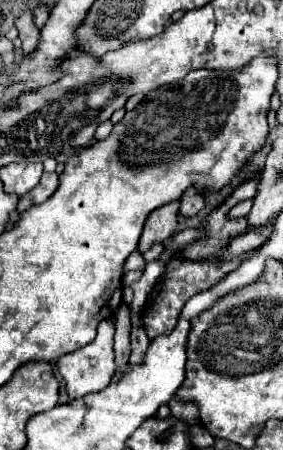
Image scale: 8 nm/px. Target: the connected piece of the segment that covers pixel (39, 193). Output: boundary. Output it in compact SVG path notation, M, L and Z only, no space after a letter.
M43 172L39 184L29 192L33 204L41 204L47 198L51 198L53 192L57 190L57 186L59 186L59 174L57 172Z

